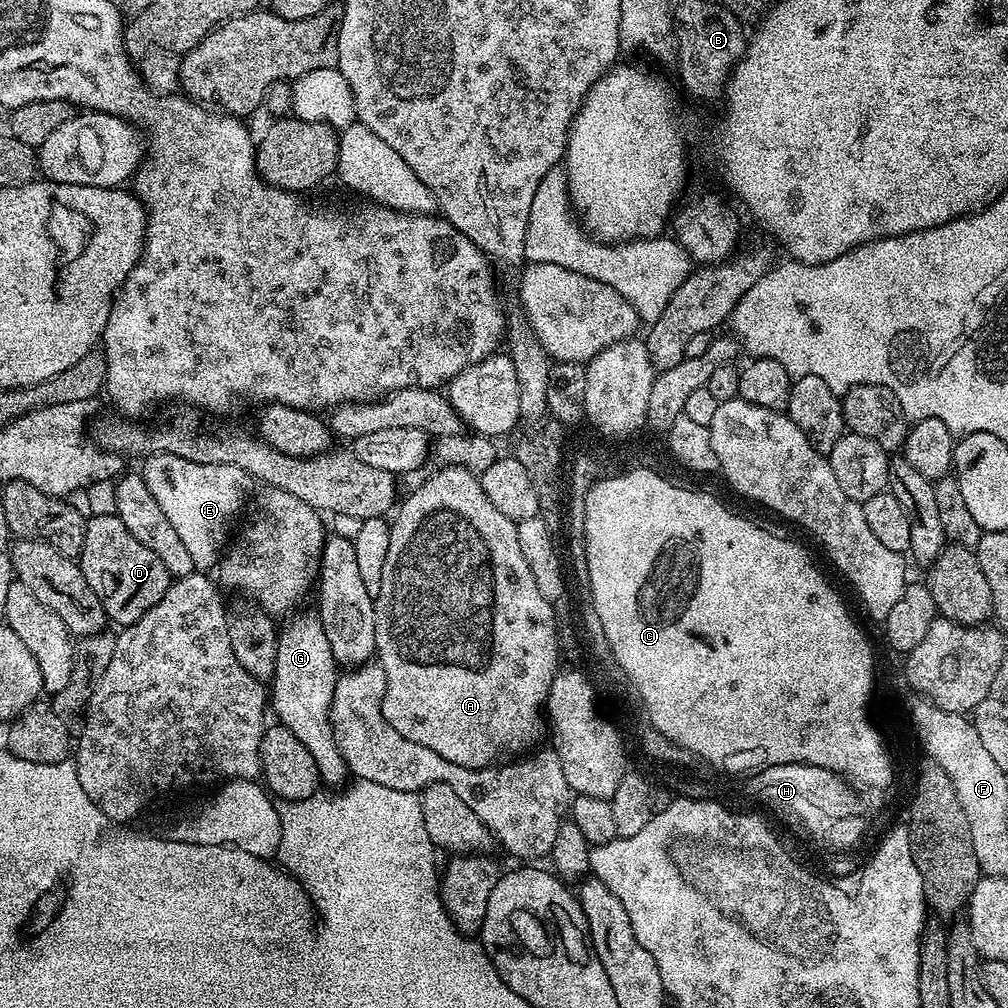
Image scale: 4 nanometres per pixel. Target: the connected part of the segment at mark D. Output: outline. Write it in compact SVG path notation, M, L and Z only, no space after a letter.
M115 514L93 515L88 520L86 542L82 542L78 563L90 590L98 594L98 602L102 602L109 621L116 626L138 622L146 610L163 598L174 579L162 566L162 558L154 550L146 550Z

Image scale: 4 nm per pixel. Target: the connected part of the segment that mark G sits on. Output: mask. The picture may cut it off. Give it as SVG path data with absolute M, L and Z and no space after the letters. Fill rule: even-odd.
M315 611L299 612L279 633L276 668L270 677L270 708L273 713L276 711L275 719L284 724L286 730L306 746L306 750L310 750L321 781L325 785L343 785L344 776L347 777L349 771L340 747L336 745L336 733L330 719L338 665L319 615Z

